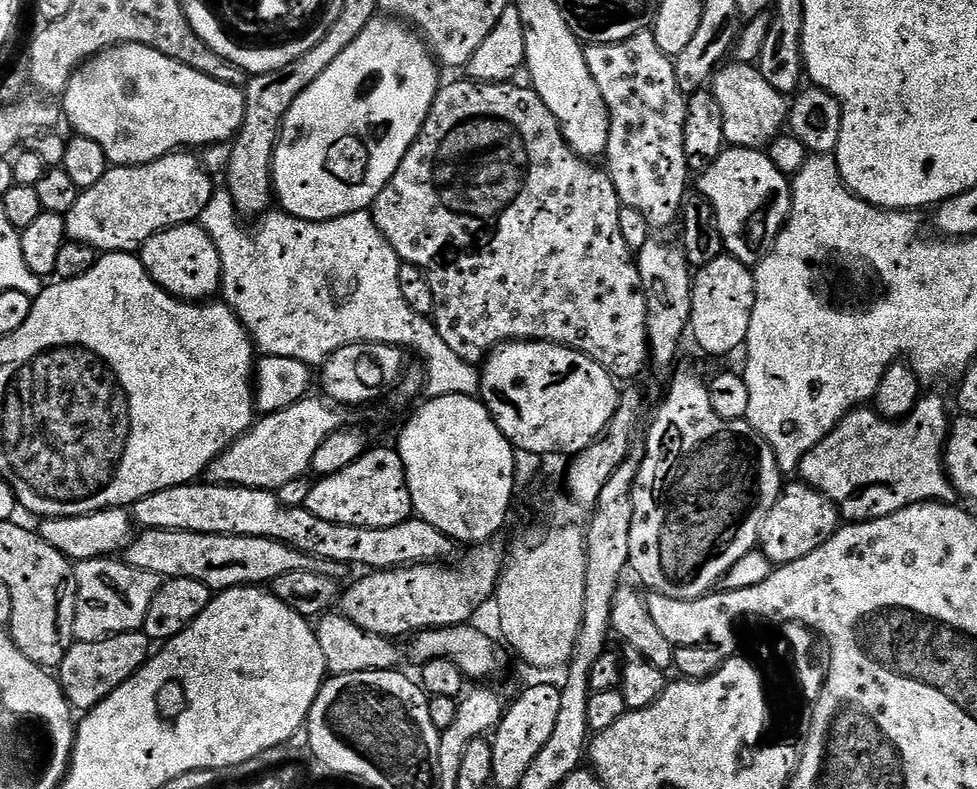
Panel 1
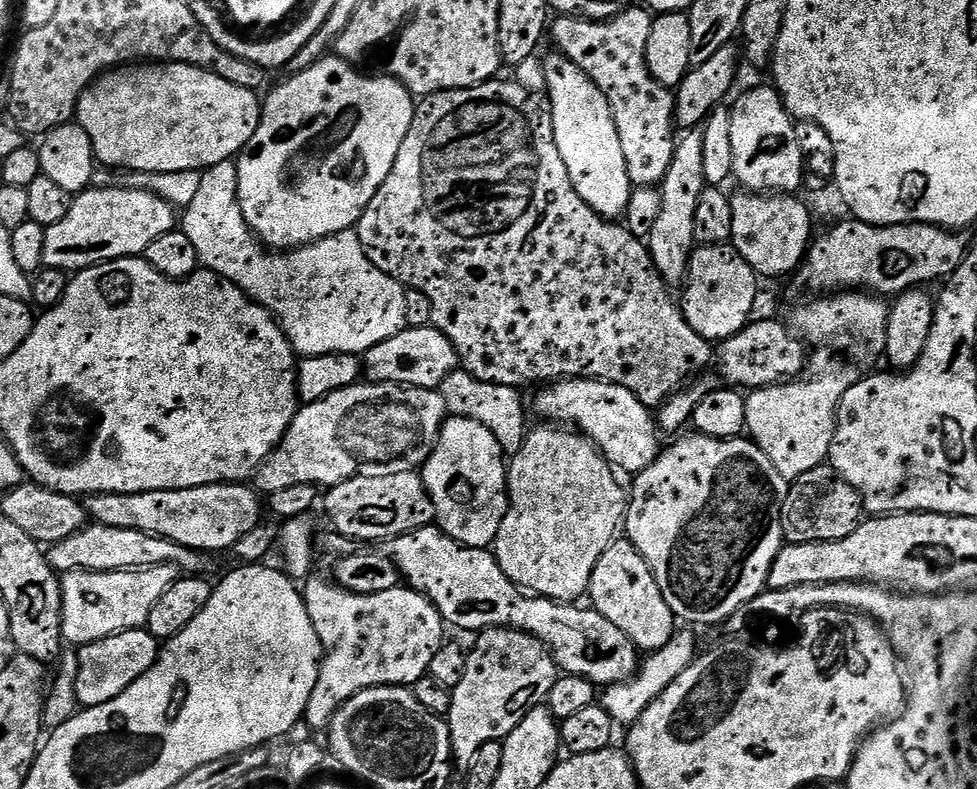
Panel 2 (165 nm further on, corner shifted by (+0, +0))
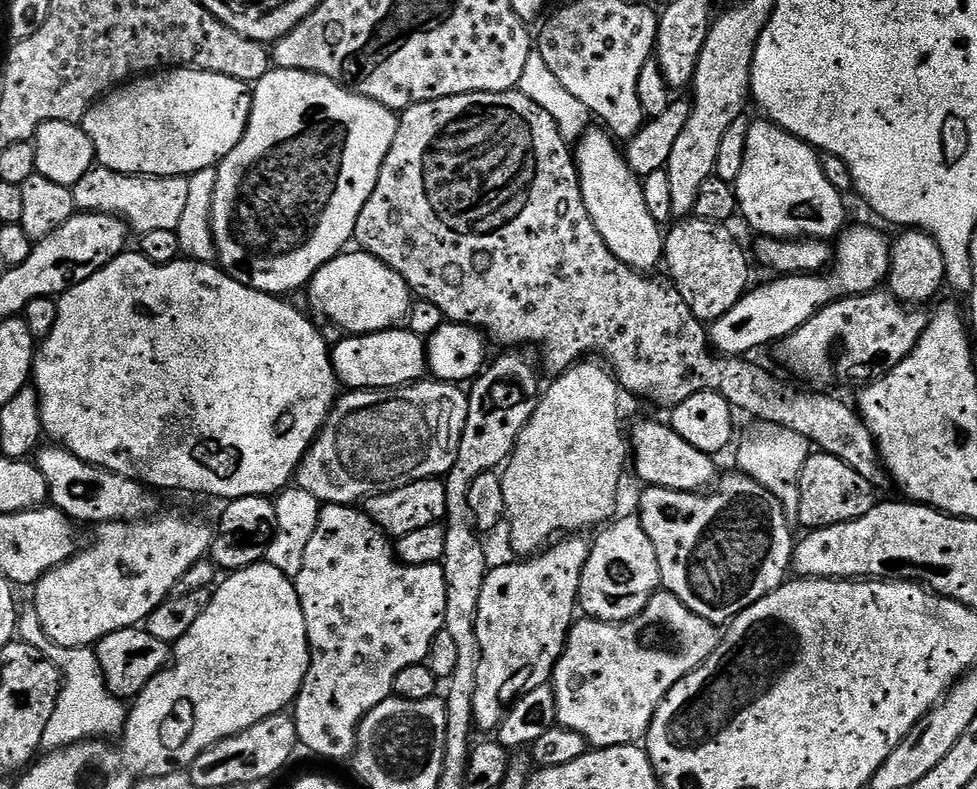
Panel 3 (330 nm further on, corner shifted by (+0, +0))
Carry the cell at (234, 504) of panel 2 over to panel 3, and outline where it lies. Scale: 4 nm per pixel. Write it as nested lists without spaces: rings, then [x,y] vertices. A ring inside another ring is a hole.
[[[41,447],[34,463],[40,469],[42,478],[46,478],[49,501],[58,511],[65,512],[70,519],[81,525],[84,523],[99,526],[146,520],[157,511],[156,500],[152,497],[155,495],[145,485],[137,480],[128,480],[125,476],[119,476],[105,468],[94,466],[65,448]]]

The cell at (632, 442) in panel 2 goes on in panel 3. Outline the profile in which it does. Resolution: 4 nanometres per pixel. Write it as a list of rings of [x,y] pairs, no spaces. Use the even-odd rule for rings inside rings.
[[[644,420],[633,430],[632,436],[630,432],[630,464],[636,467],[641,485],[679,492],[704,492],[718,476],[712,460],[715,459],[709,453],[690,446],[690,442],[686,442],[686,438],[678,435],[667,423]]]

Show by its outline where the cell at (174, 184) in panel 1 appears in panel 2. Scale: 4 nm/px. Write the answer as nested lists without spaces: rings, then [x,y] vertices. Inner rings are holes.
[[[89,186],[73,199],[70,214],[62,222],[54,222],[44,230],[46,254],[44,267],[57,268],[69,274],[93,268],[106,260],[124,260],[128,256],[143,257],[150,242],[173,231],[178,212],[158,194],[137,188],[96,188]]]

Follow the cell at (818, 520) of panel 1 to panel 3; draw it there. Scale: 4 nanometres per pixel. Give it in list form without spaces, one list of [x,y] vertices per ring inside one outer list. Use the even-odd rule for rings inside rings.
[[[819,450],[813,451],[804,461],[798,483],[798,520],[808,530],[829,528],[835,524],[850,522],[854,518],[862,518],[862,514],[866,514],[878,503],[877,489],[866,482],[862,474],[850,470],[846,462]]]

